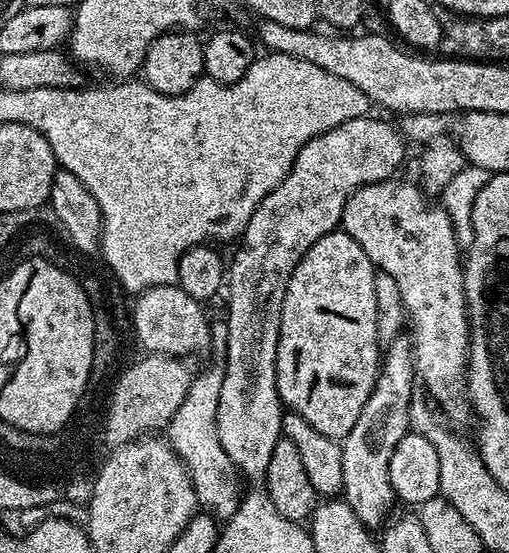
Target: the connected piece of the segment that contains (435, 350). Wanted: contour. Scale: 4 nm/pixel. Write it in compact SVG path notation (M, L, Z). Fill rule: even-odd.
M398 179L381 180L357 188L346 200L340 228L353 240L360 242L360 250L368 254L375 269L390 274L396 280L402 299L402 310L405 312L405 323L408 325L410 346L414 350L414 370L417 379L421 387L423 384L438 402L440 412L442 407L441 415L451 425L462 424L472 416L470 402L466 399L466 359L470 353L470 320L466 317L466 295L462 281L464 260L460 255L454 227L445 208L437 203L429 204L426 201L427 193L422 191L417 183L409 184L406 180Z

